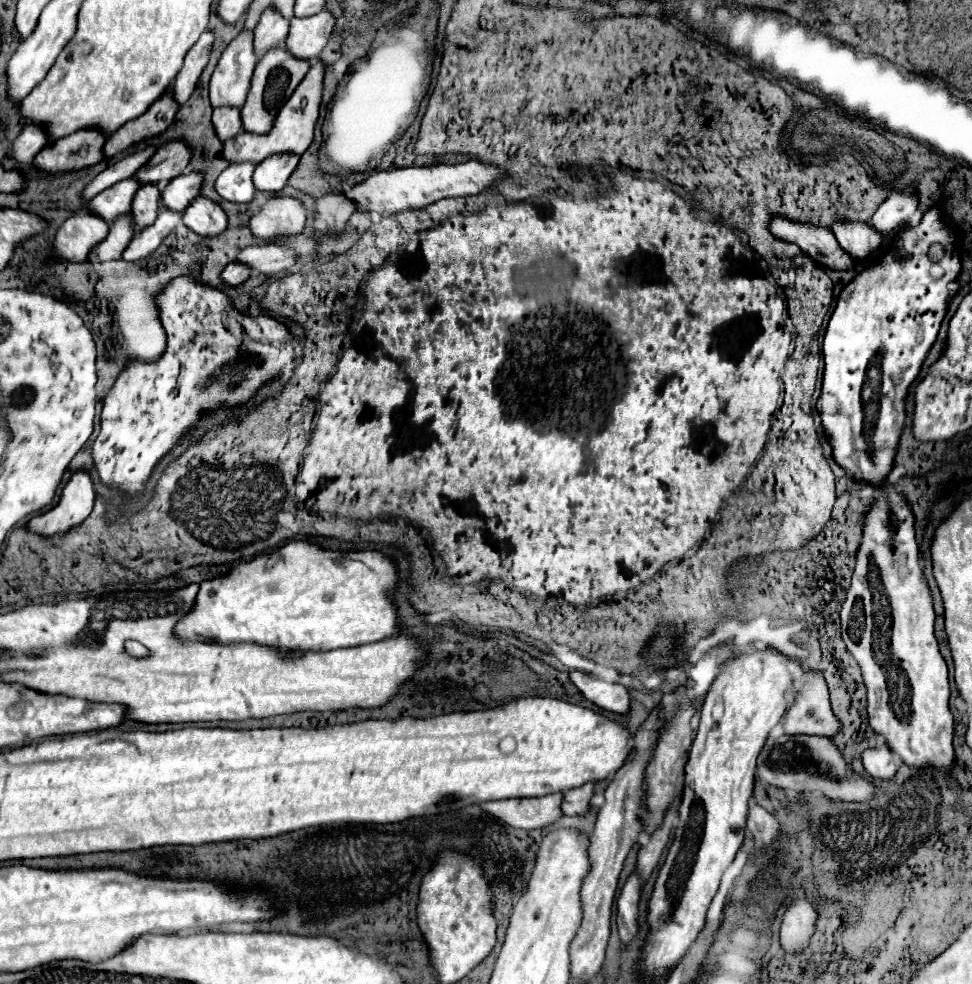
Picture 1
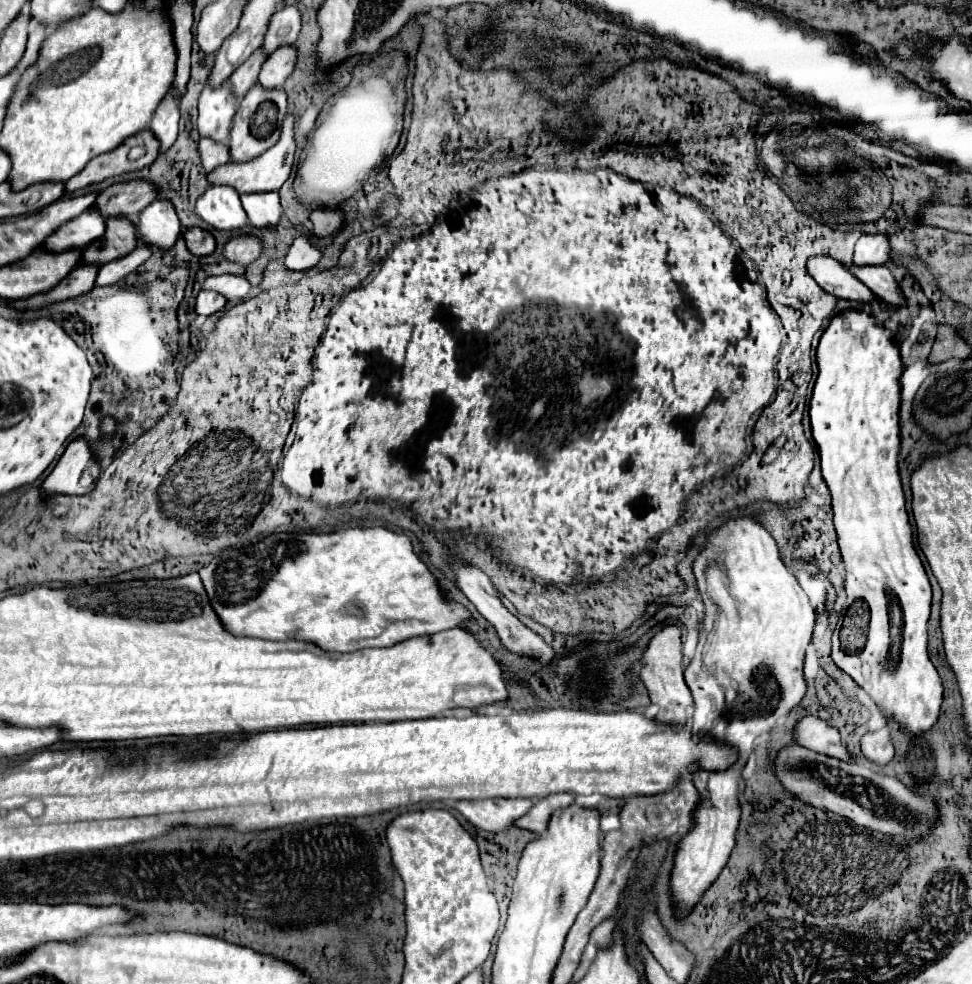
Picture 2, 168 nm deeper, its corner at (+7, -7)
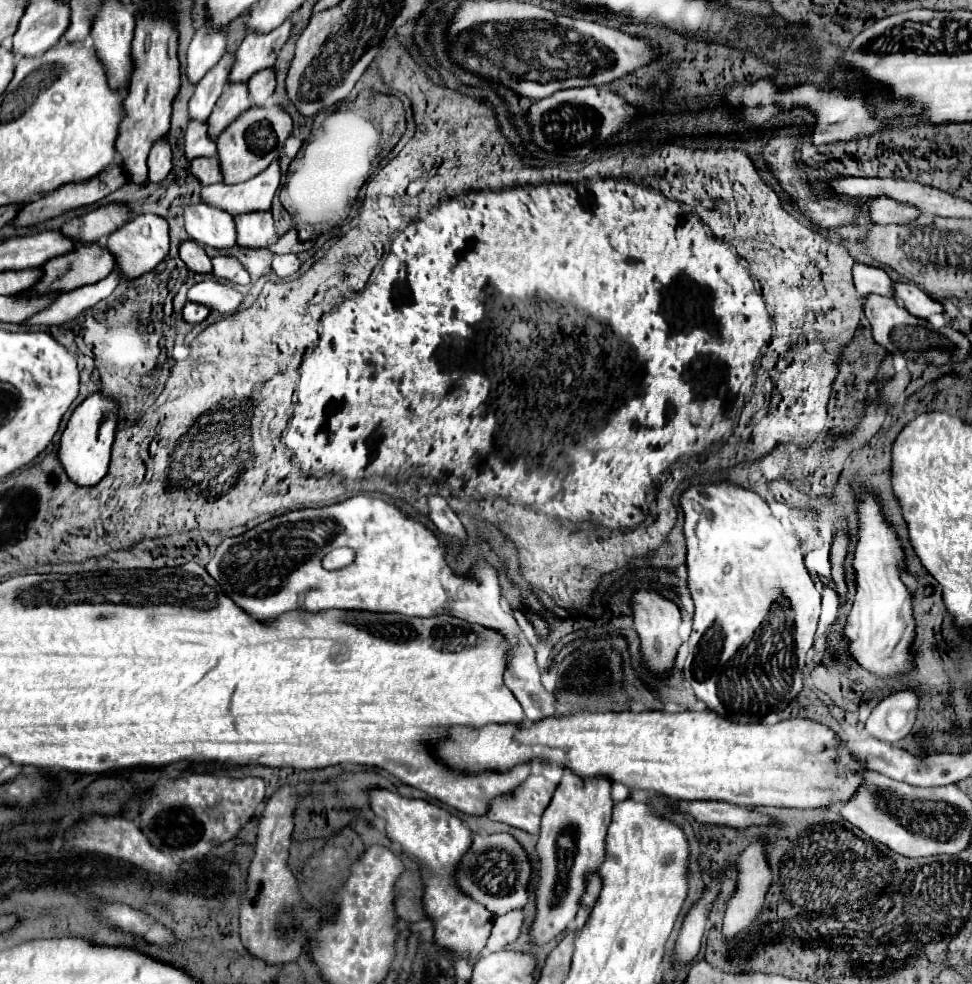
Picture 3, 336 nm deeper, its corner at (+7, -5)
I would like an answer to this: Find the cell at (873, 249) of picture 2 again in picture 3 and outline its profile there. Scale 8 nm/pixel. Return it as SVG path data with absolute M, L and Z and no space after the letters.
M855 264L853 266L853 278L855 278L857 292L861 296L871 296L871 294L889 296L889 298L895 296L893 282L885 274L885 270L879 270L879 268L873 268L867 264Z

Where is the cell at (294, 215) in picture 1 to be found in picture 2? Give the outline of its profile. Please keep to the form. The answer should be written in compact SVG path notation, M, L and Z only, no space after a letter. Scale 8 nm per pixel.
M237 234L225 244L225 258L239 262L239 264L249 264L257 260L265 250L263 238L257 234Z

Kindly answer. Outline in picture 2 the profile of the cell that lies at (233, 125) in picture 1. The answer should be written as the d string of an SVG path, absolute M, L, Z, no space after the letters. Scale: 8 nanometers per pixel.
M201 138L199 142L199 154L201 154L201 162L205 166L205 170L213 170L225 162L229 162L229 148L217 140L211 138Z

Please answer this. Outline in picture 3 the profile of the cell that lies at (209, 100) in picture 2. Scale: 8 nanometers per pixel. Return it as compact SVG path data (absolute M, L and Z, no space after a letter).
M189 122L185 130L185 158L195 160L199 156L217 156L217 146L215 140L209 140L205 136L205 124L193 124Z

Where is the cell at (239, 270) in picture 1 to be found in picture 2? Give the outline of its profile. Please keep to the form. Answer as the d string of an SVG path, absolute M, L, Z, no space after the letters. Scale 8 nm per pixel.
M201 290L199 296L197 296L197 314L201 316L211 316L219 310L223 310L227 304L227 298L223 298L219 292L213 292L213 290Z

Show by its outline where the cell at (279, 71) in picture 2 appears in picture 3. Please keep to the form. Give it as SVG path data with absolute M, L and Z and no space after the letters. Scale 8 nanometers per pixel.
M269 68L267 72L257 72L253 80L249 80L249 96L255 106L265 106L269 96L275 90L275 70Z

